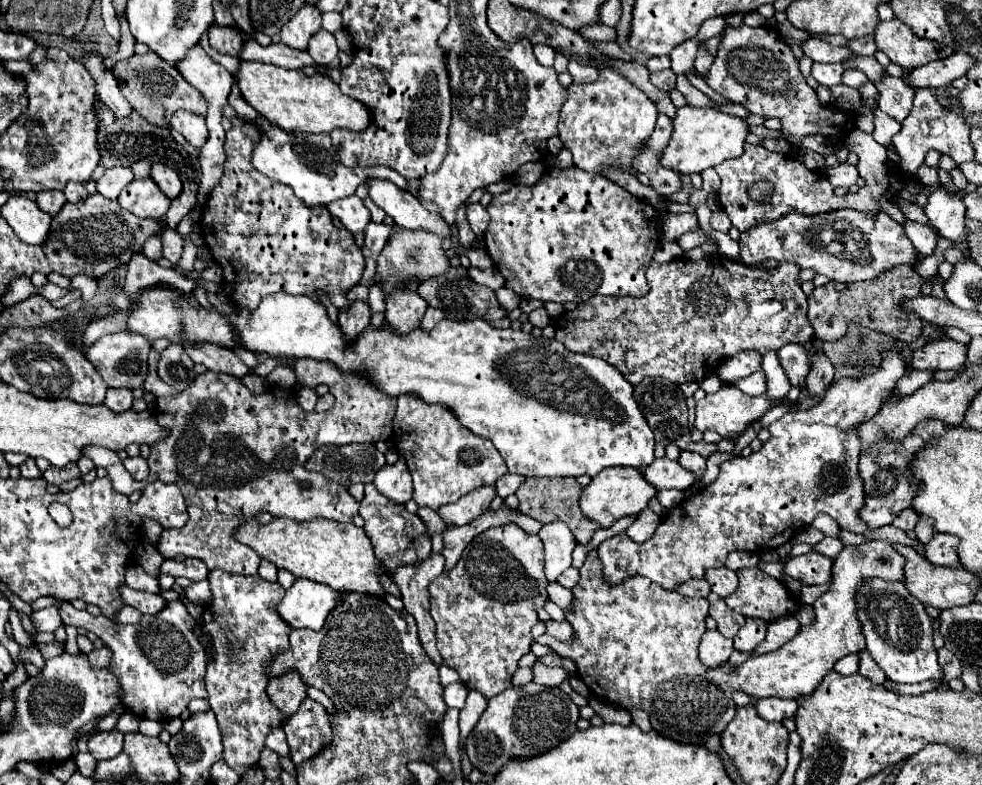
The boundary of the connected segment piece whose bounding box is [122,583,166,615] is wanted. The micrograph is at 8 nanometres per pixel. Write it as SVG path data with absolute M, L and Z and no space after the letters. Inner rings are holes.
M122 583L122 601L130 607L136 607L144 615L156 615L166 603L160 595L146 593L146 591L134 591L126 583Z

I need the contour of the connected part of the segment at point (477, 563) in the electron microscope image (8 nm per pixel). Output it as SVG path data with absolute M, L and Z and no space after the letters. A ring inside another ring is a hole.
M516 523L486 529L464 549L458 565L430 583L430 617L436 623L438 651L468 689L494 697L510 687L518 659L530 651L530 629L538 623L538 609L544 607L548 579L544 577L544 551L538 535L528 535Z

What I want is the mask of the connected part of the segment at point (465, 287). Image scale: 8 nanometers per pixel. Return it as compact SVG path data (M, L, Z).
M450 267L446 273L442 273L440 277L434 279L424 279L418 285L418 293L426 299L426 303L430 307L440 307L448 319L456 319L456 321L466 321L466 319L474 319L474 317L484 317L490 325L498 327L498 329L508 329L510 327L510 319L508 313L502 311L502 307L498 307L496 301L496 293L488 287L476 285L464 267Z

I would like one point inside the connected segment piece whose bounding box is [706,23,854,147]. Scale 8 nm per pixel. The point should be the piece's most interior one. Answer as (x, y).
(754, 67)

